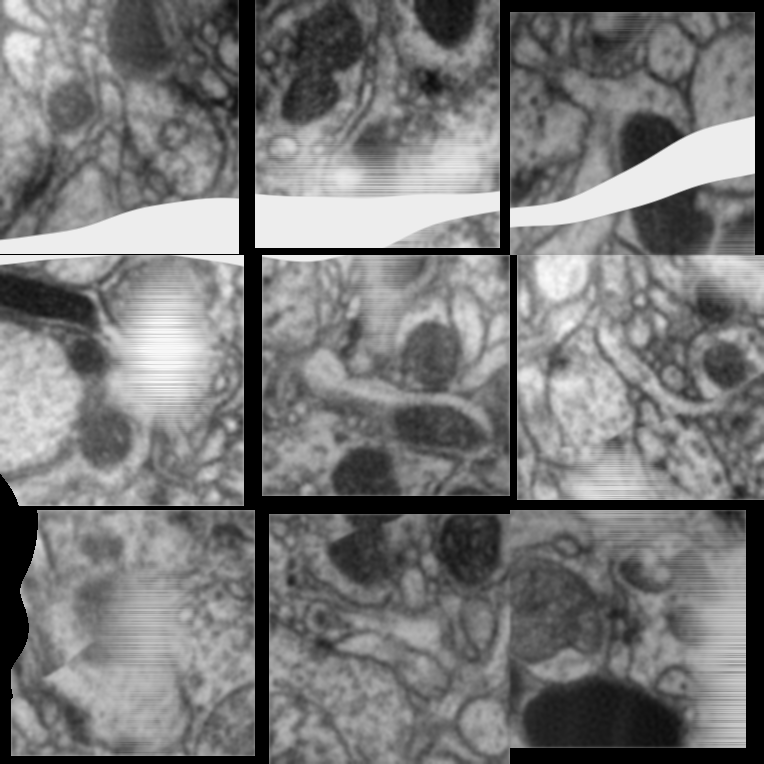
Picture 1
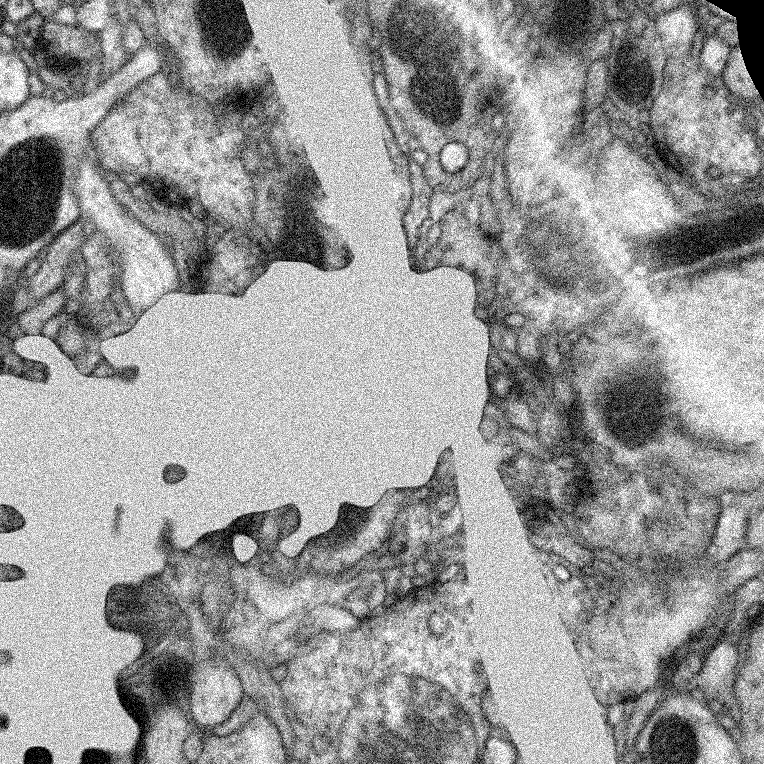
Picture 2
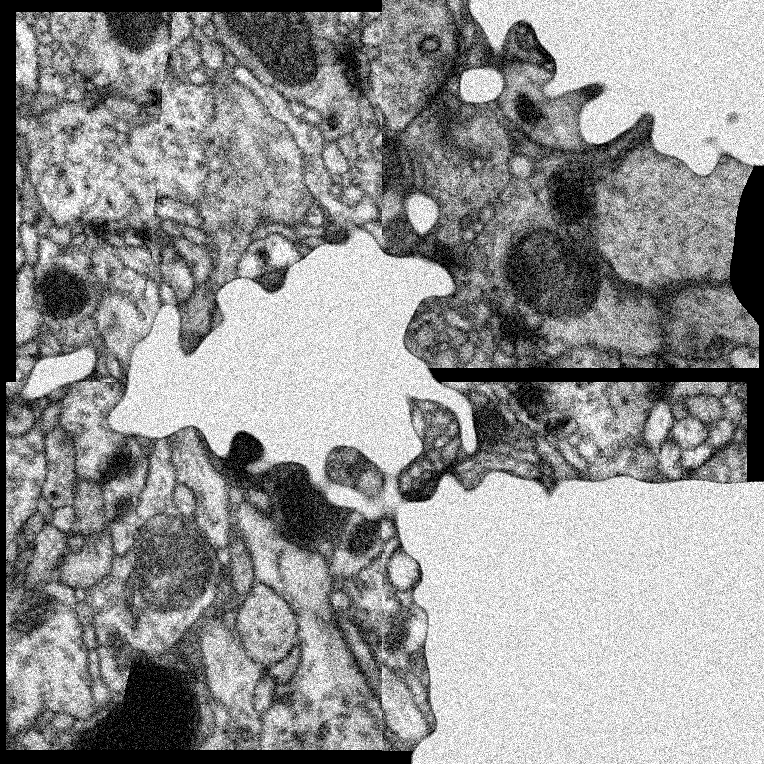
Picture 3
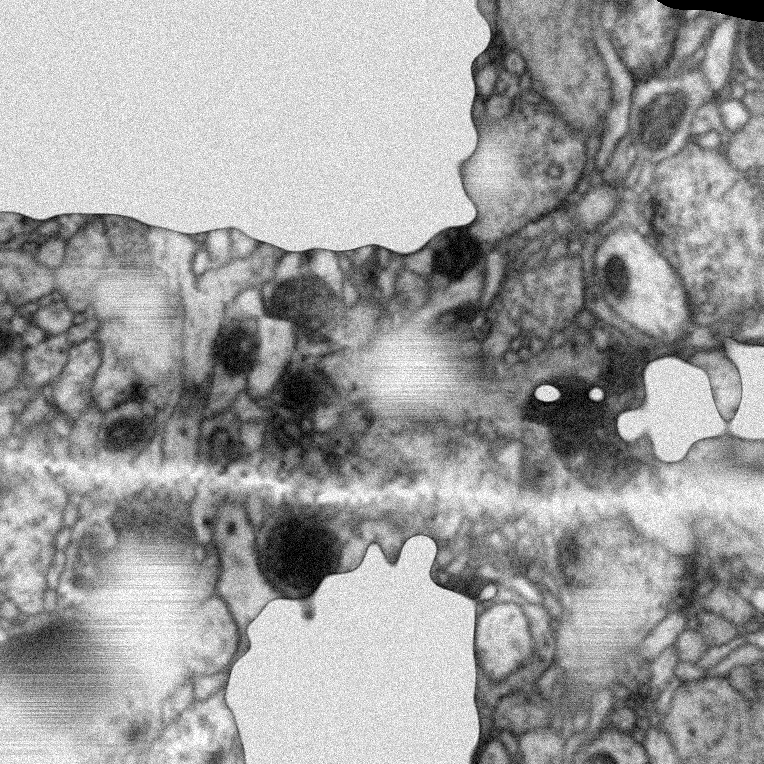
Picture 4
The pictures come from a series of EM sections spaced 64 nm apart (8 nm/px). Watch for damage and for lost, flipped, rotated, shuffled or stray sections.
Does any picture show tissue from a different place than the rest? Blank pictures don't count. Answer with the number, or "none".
none

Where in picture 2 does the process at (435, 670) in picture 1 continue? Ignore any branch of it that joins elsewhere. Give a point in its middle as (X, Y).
(284, 640)

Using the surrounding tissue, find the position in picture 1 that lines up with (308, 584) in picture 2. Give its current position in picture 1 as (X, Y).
(387, 613)

